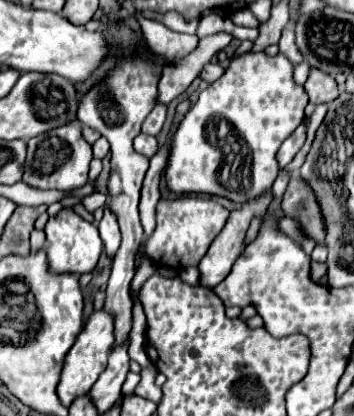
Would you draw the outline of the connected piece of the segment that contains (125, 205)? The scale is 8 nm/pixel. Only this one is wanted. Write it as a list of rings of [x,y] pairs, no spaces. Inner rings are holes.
[[[152,57],[156,63],[144,63],[142,59],[120,59],[116,69],[112,71],[110,79],[96,85],[92,91],[88,91],[80,99],[78,107],[78,121],[84,125],[96,129],[102,137],[110,141],[112,149],[112,173],[108,181],[110,189],[110,199],[108,207],[118,217],[120,231],[122,231],[122,245],[114,255],[114,265],[112,265],[112,275],[108,281],[106,289],[106,303],[104,309],[114,313],[114,323],[116,323],[116,341],[112,346],[112,351],[116,345],[123,343],[132,329],[132,299],[130,299],[130,281],[134,277],[136,269],[136,253],[142,241],[142,227],[140,227],[140,217],[138,217],[138,201],[140,201],[140,187],[144,181],[144,175],[148,171],[148,157],[140,155],[132,147],[132,139],[140,133],[140,125],[152,111],[156,103],[156,85],[158,77],[162,71],[164,61],[160,57]]]

